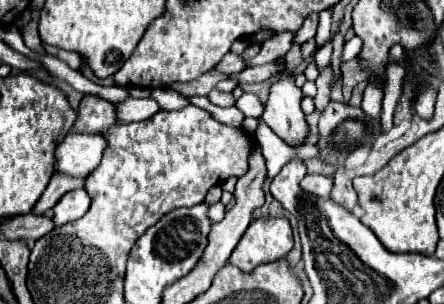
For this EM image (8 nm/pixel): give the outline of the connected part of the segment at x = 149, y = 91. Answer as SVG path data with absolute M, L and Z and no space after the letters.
M129 88L127 92L133 98L153 98L165 110L177 110L183 104L189 104L183 94L177 94L177 92L169 90L169 88L163 88L163 90L161 88Z

